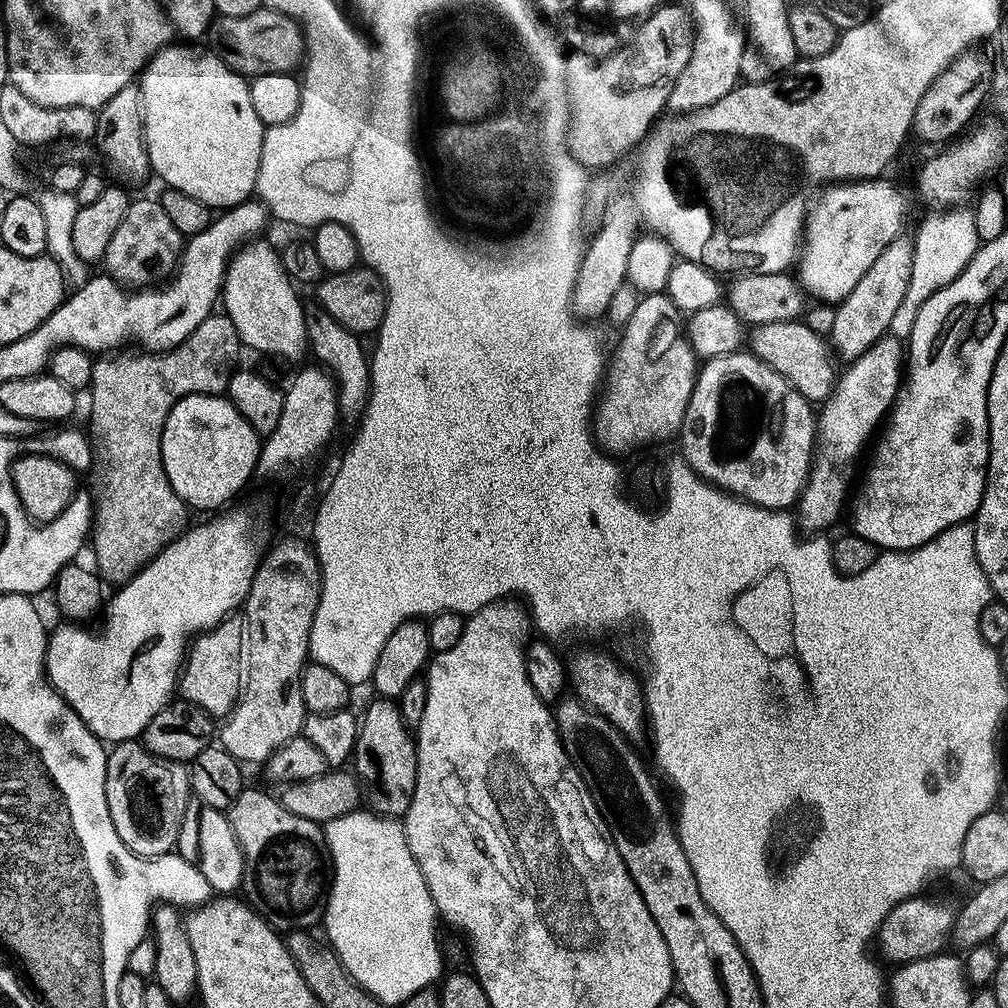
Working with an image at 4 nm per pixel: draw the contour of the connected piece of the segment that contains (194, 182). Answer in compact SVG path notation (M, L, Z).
M173 42L167 48L160 49L147 64L144 65L138 76L140 85L140 103L143 107L143 145L147 149L148 162L151 171L161 176L165 180L169 189L176 189L182 194L189 195L211 210L227 210L240 204L243 200L249 199L255 193L256 179L258 178L258 166L262 158L262 142L266 125L258 118L258 113L254 110L254 102L250 102L249 81L240 73L220 59L215 51L207 52L204 48L192 48L188 42Z

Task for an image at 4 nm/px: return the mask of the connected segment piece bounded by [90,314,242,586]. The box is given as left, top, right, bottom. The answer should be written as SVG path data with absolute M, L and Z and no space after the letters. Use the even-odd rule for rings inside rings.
M213 314L202 321L198 330L190 334L190 338L186 338L169 352L128 351L116 350L111 354L101 355L93 363L90 385L92 424L96 427L98 460L100 456L101 462L104 463L100 496L98 492L98 499L94 504L94 523L90 528L90 548L92 544L92 552L96 555L95 567L101 581L109 585L112 583L112 586L122 585L136 575L168 543L173 533L185 527L184 499L176 493L174 486L170 486L170 478L166 478L162 462L164 423L172 407L182 398L227 393L228 379L233 373L228 364L239 358L242 345L238 338L238 330L234 330L234 322L230 322L230 318L223 314Z

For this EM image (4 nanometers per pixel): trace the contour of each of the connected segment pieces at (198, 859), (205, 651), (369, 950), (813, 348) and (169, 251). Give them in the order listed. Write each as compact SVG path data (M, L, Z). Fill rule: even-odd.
M190 802L182 822L178 851L187 860L195 861L199 875L209 889L216 894L232 894L244 883L244 855L234 838L227 815L219 808L202 803ZM200 863L200 864L199 864ZM201 872L201 873L200 873Z
M229 618L222 623L214 625L208 632L202 632L191 641L182 665L178 692L185 701L200 707L213 718L227 717L236 705L236 699L240 697L242 687L242 645L246 640L246 625L243 619Z
M357 810L340 818L334 818L329 824L323 825L323 830L330 857L330 891L322 921L322 928L328 931L327 943L336 952L336 957L344 963L344 968L348 971L349 976L356 983L361 984L376 1000L379 1000L381 1005L395 1004L395 1006L401 1006L411 995L418 994L424 988L433 987L445 971L444 956L440 953L439 942L436 941L436 920L438 924L436 905L432 903L432 895L422 878L422 870L418 870L418 862L410 854L404 825L399 819L390 816L381 816L371 810Z
M803 319L787 320L786 322L766 322L757 324L747 333L746 344L752 355L758 357L766 366L770 366L782 378L786 378L809 402L822 402L827 398L838 379L838 368L832 365L834 361L833 353L830 351L830 344L827 339L824 340L808 324L803 324Z
M133 199L126 210L126 218L122 218L118 230L114 230L114 238L110 238L110 246L106 246L103 271L116 283L132 290L155 285L175 269L185 243L185 237L174 228L159 199Z

